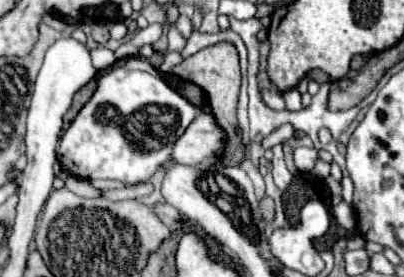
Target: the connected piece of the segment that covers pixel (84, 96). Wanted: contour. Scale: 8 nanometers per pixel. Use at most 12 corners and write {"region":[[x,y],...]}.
{"region":[[91,79],[77,95],[63,117],[63,129],[71,125],[79,109],[91,99],[97,79]]}

